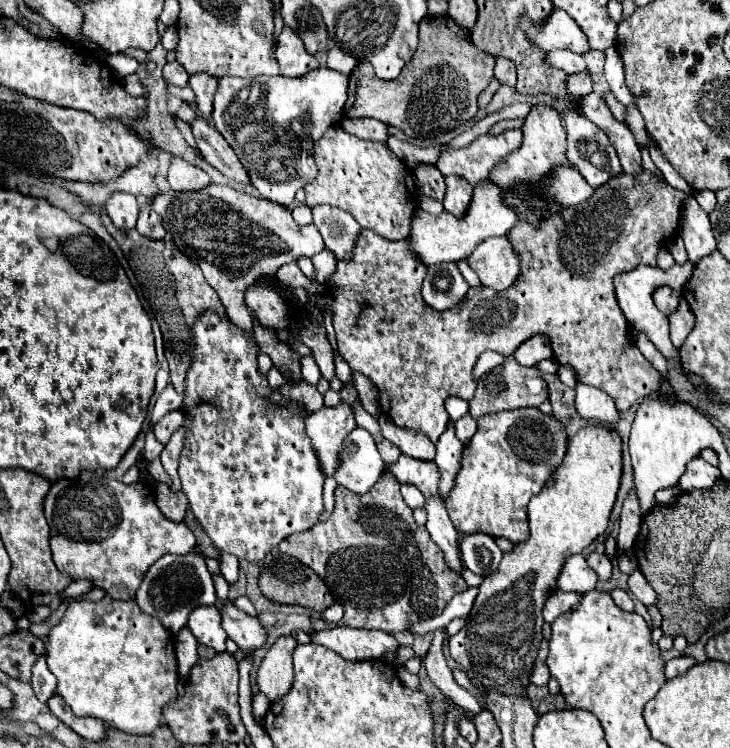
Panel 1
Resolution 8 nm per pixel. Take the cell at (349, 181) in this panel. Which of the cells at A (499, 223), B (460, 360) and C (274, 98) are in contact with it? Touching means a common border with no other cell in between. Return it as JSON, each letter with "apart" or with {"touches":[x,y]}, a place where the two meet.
{"A":{"touches":[411,223]},"B":{"touches":[383,237]},"C":{"touches":[314,156]}}

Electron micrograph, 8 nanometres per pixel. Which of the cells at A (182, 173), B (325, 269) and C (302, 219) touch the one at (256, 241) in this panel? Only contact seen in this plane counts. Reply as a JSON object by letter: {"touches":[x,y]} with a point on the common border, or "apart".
{"A":{"touches":[191,190]},"B":{"touches":[318,252]},"C":{"touches":[297,223]}}

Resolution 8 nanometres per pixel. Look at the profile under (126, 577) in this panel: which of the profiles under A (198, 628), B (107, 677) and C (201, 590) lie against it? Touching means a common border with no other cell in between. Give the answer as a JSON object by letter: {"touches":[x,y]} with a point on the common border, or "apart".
{"A":"apart","B":{"touches":[119,599]},"C":{"touches":[155,561]}}

